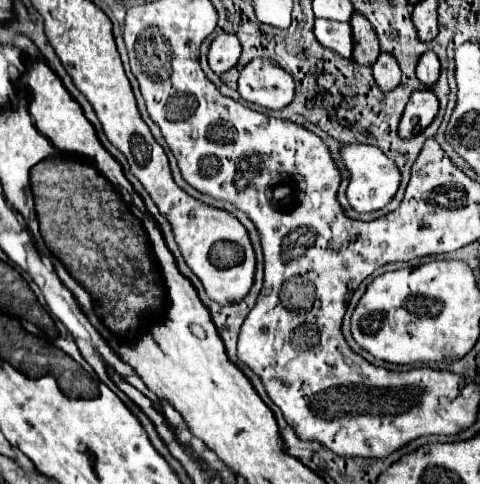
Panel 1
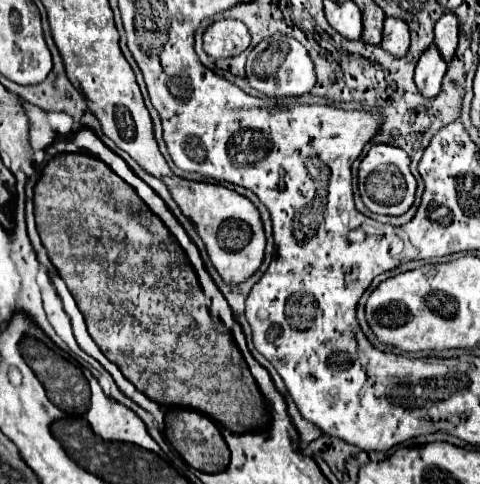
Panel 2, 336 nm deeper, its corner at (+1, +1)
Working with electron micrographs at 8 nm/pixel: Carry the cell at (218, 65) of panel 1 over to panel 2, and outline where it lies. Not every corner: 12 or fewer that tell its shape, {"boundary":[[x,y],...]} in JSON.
{"boundary":[[216,21],[204,33],[214,59],[240,55],[250,45],[242,21]]}

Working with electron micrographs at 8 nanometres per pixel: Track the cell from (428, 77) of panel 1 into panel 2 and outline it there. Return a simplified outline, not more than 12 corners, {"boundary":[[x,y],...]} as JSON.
{"boundary":[[452,11],[434,27],[434,45],[450,63],[458,45],[458,19]]}

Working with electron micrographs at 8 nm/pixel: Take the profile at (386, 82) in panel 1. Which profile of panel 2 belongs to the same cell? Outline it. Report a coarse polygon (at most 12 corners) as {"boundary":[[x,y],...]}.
{"boundary":[[402,19],[384,21],[380,47],[400,59],[408,53],[410,33]]}

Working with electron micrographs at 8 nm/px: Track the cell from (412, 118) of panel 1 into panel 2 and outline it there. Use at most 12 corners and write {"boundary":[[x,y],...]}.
{"boundary":[[428,47],[414,83],[426,99],[440,93],[446,63],[438,49]]}

